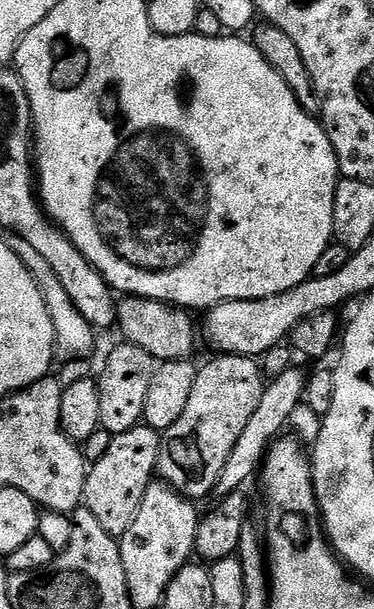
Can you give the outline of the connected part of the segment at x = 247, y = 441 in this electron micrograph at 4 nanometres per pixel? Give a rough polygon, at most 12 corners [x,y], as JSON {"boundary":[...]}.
{"boundary":[[305,370],[264,386],[215,492],[247,486],[304,400]]}

